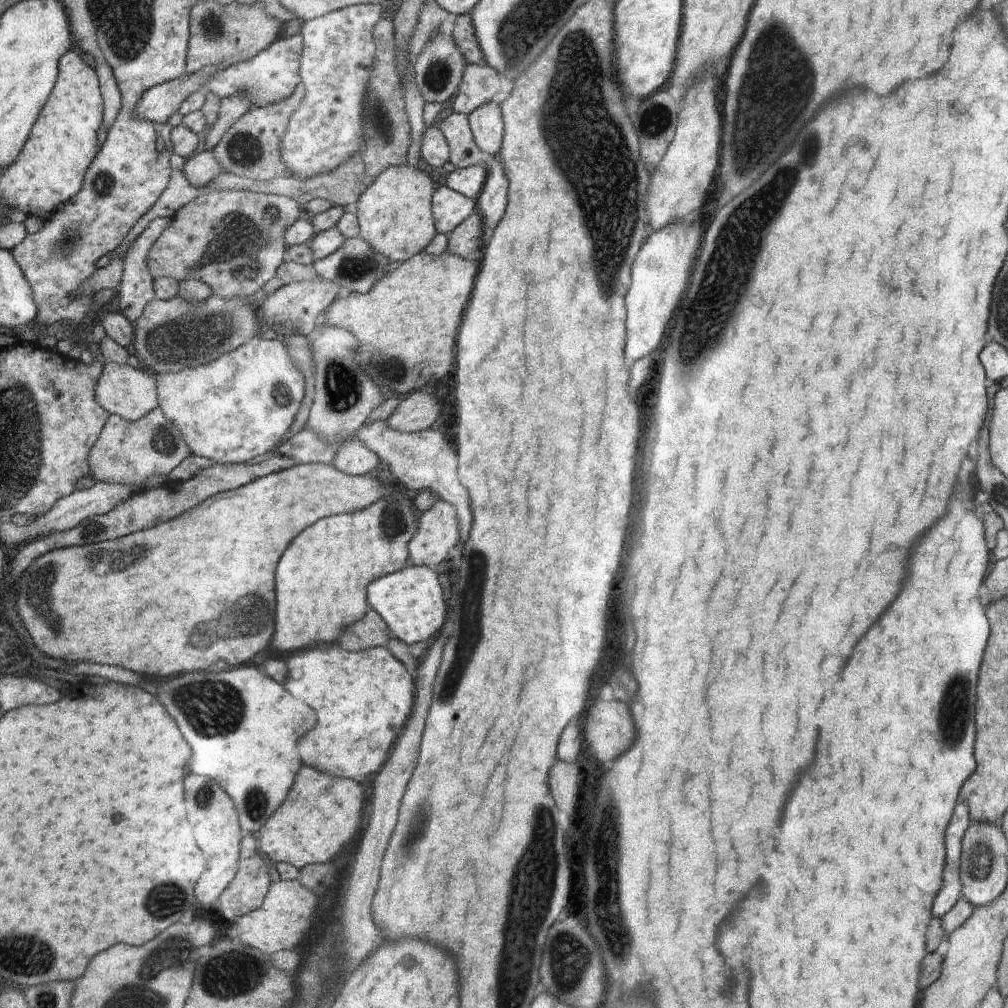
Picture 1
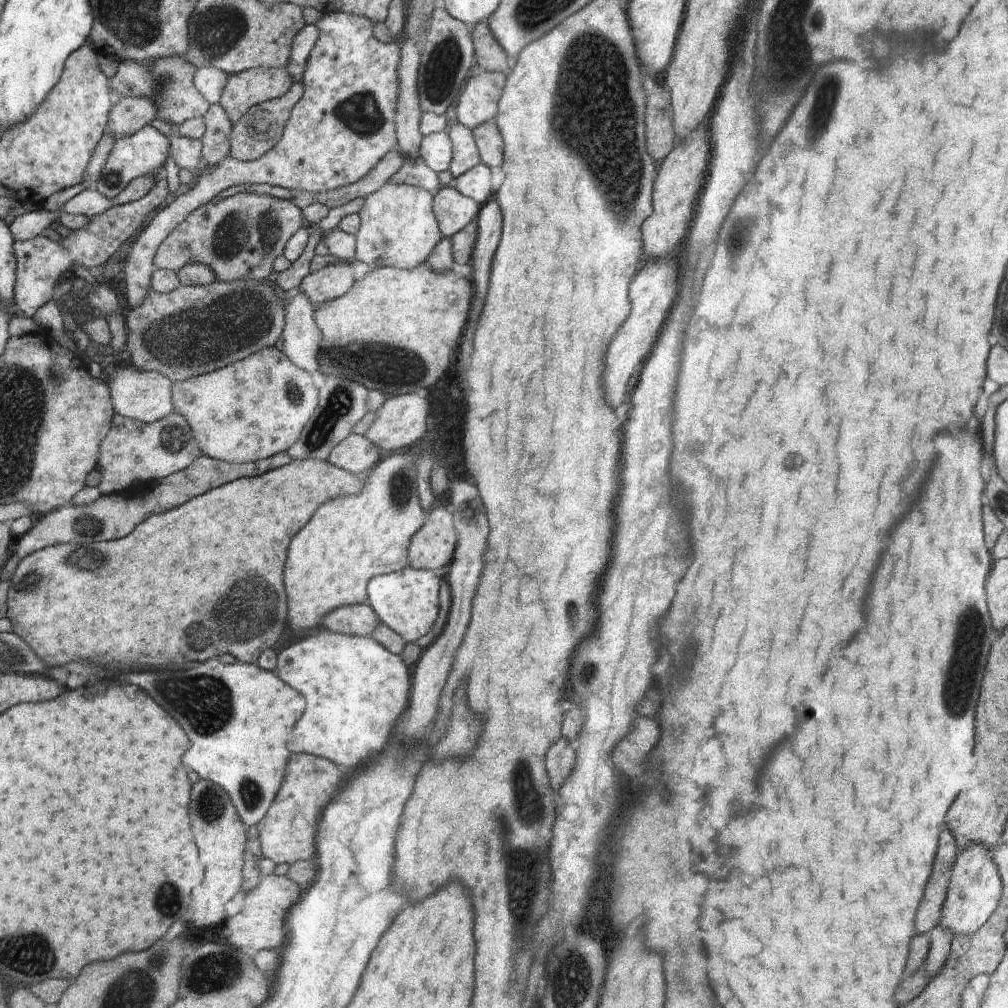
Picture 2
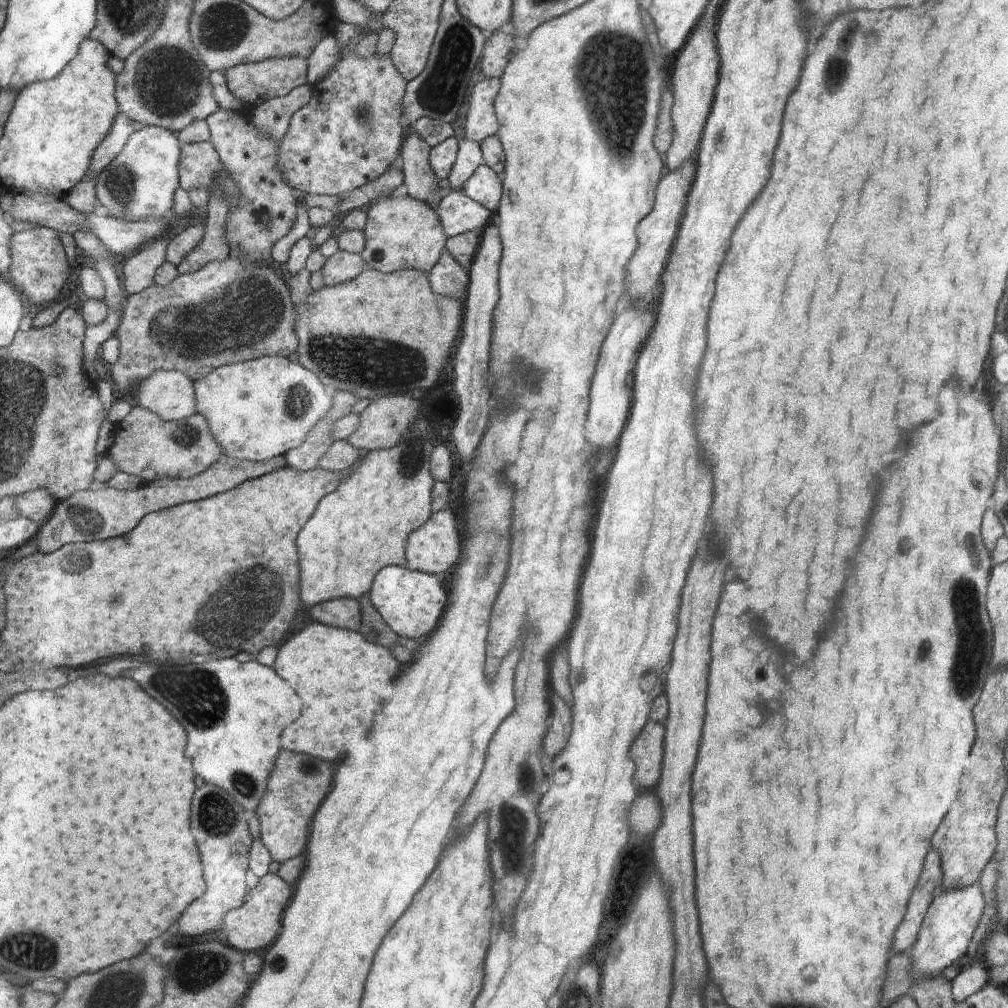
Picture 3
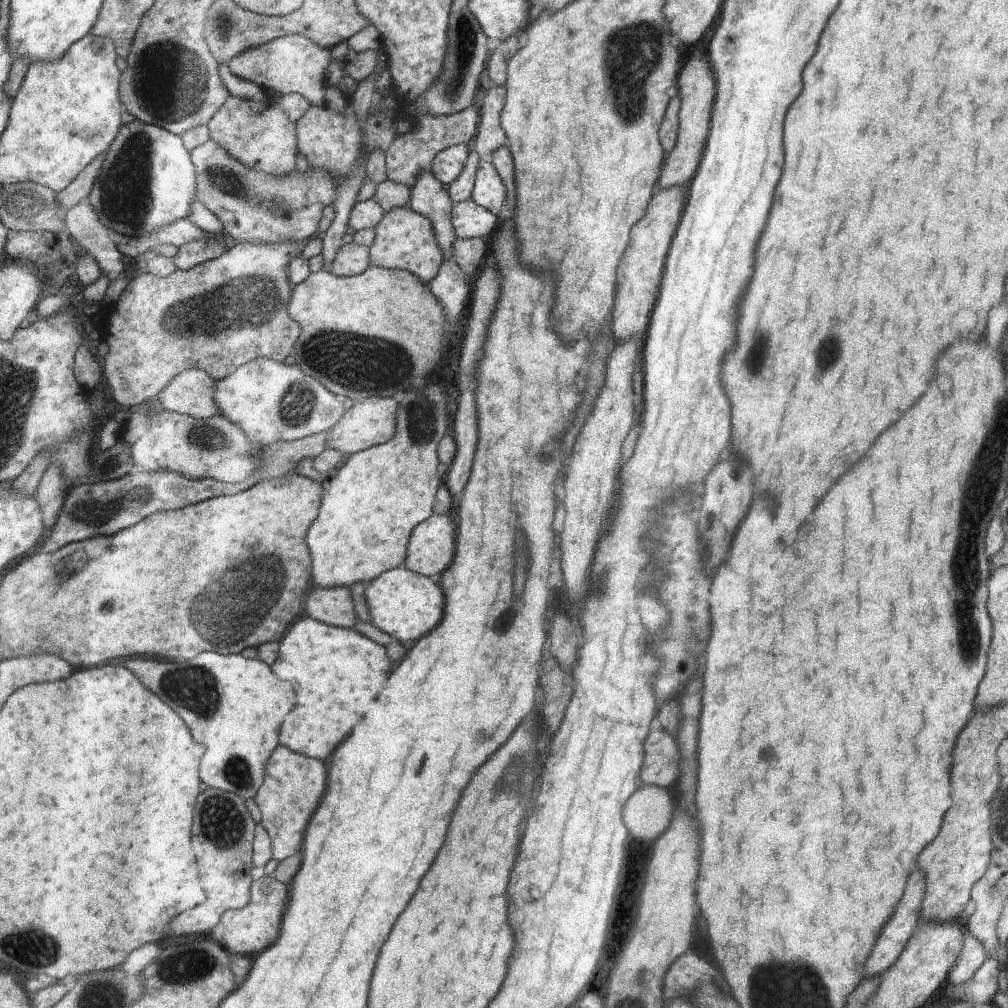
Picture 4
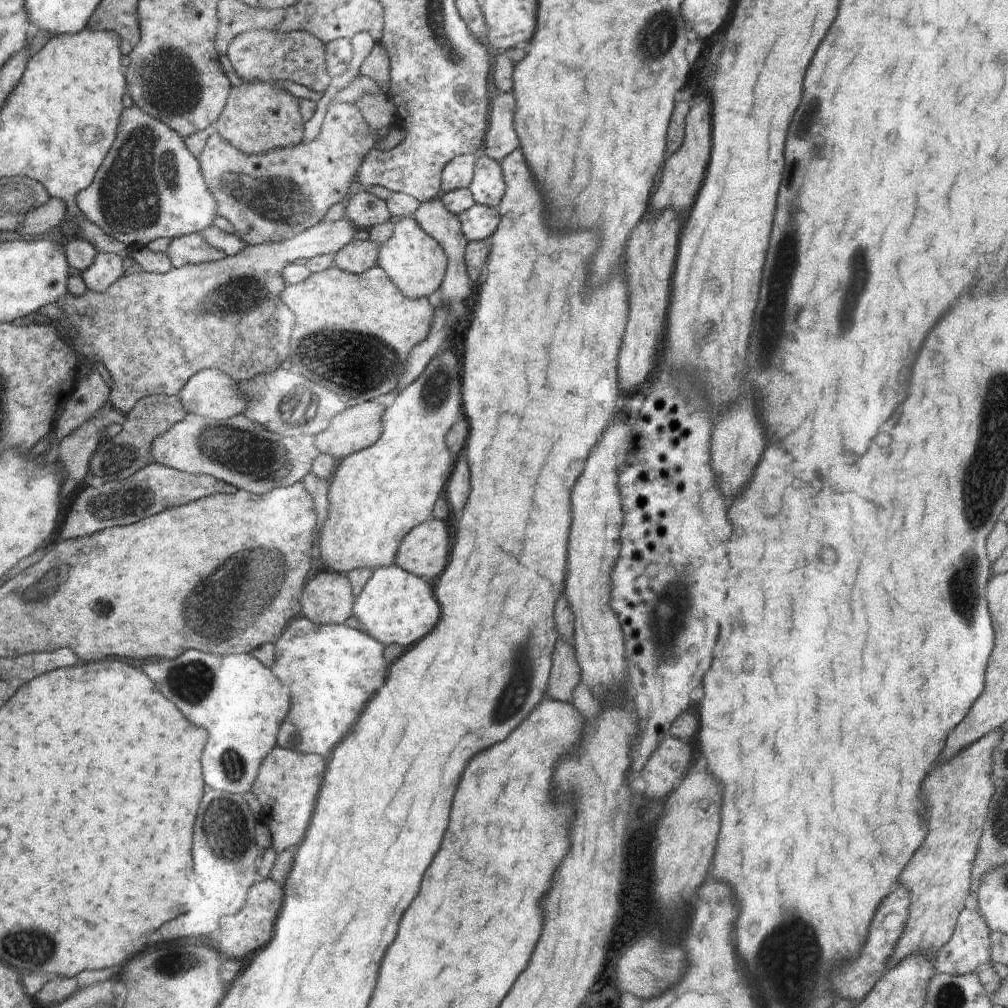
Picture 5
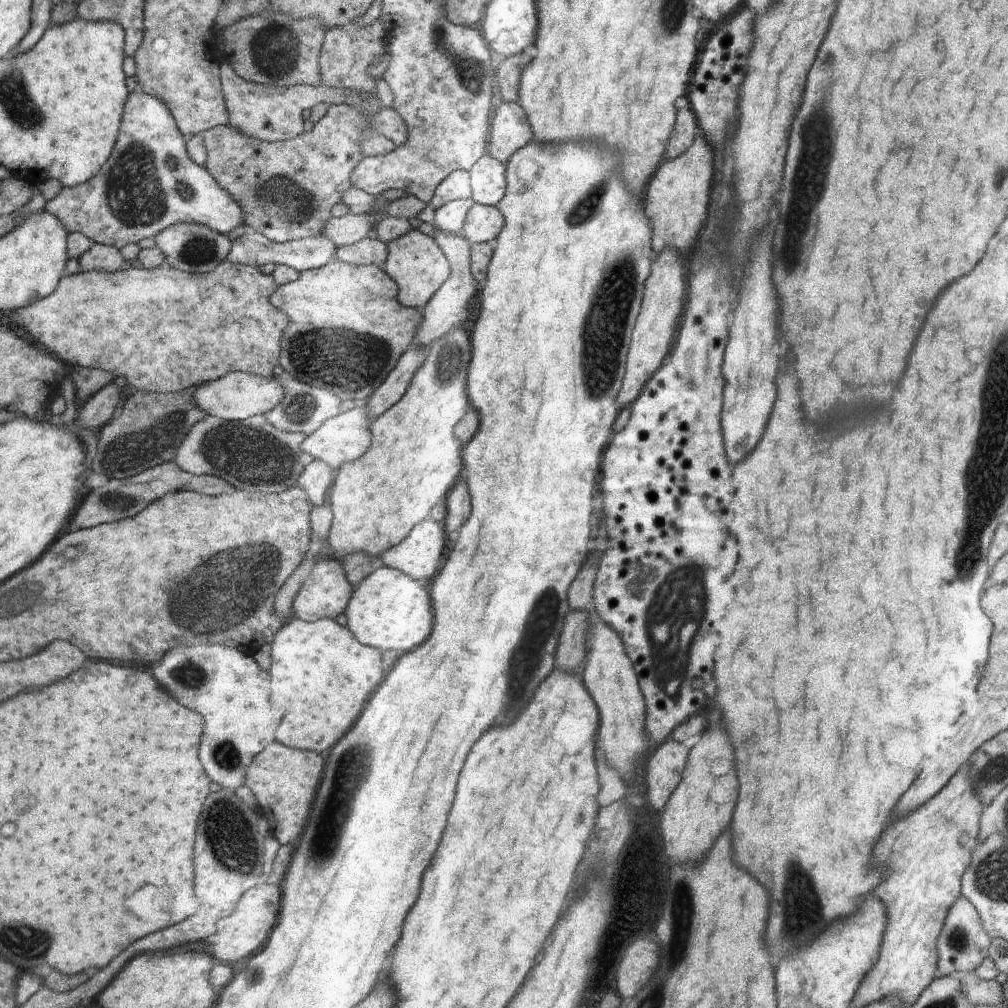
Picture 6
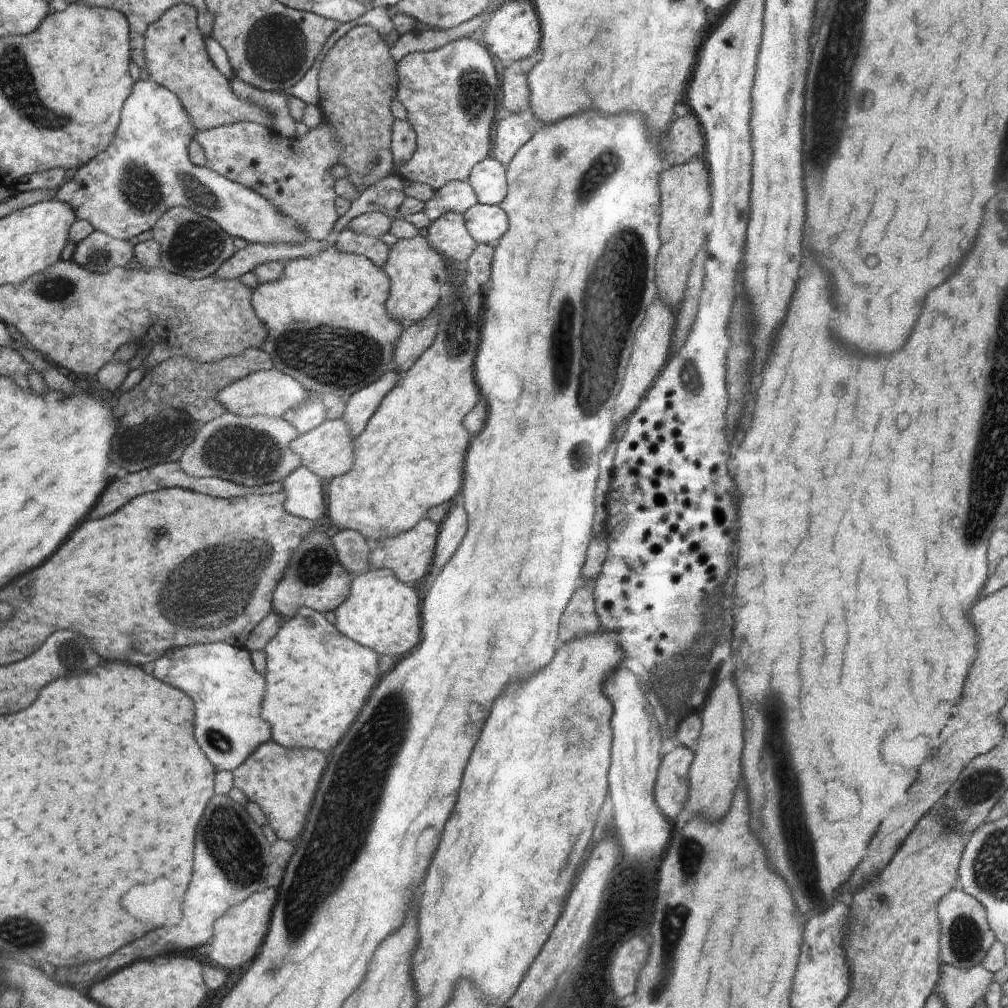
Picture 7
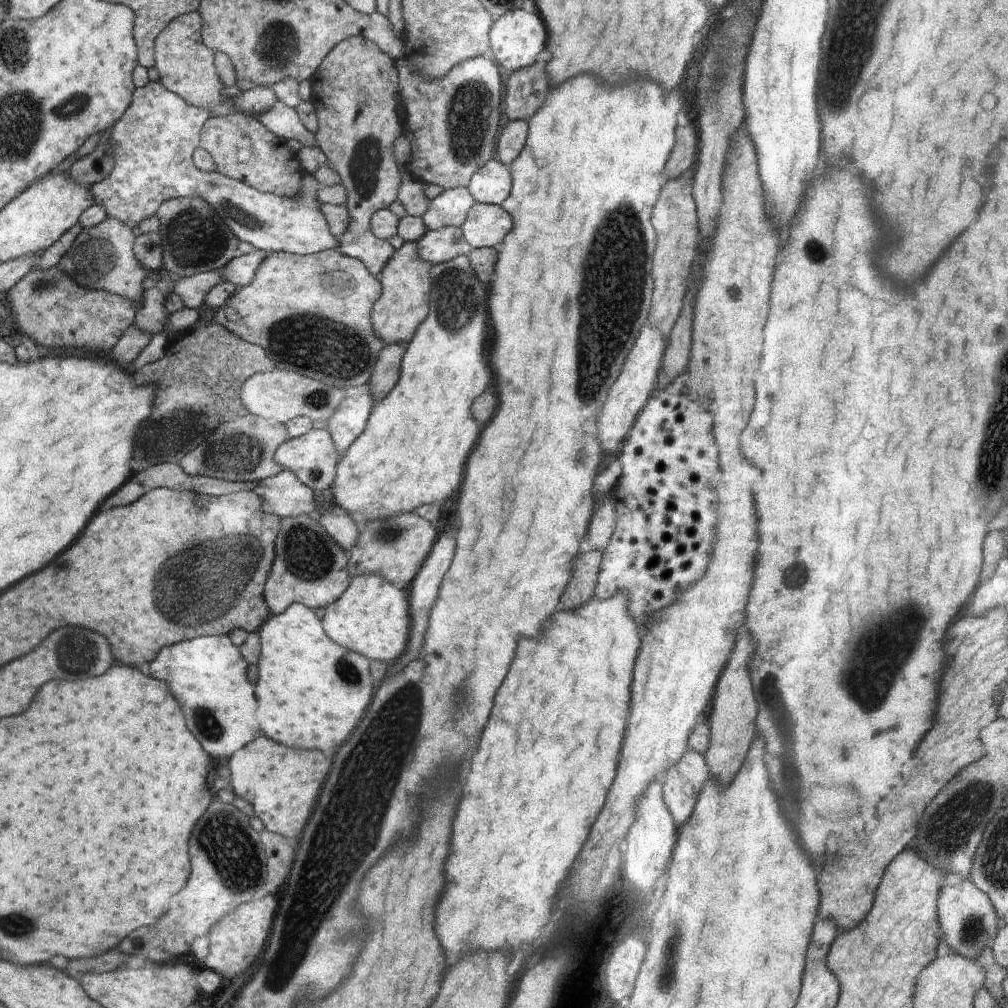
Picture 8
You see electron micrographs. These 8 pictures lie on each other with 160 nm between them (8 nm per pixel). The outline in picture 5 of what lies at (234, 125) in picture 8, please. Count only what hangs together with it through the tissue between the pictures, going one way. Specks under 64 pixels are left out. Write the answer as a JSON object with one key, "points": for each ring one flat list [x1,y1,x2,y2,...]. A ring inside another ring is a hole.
{"points":[[332,100,327,106,319,135,309,144,290,149,272,149,263,155,255,155,242,152,225,137,212,133,197,159,206,186,217,200,218,214,234,226,234,234,246,245,257,245,298,235,324,220,330,207,344,203,350,196,351,184,356,182,364,156,376,146,376,138,374,130,368,126,354,103]]}

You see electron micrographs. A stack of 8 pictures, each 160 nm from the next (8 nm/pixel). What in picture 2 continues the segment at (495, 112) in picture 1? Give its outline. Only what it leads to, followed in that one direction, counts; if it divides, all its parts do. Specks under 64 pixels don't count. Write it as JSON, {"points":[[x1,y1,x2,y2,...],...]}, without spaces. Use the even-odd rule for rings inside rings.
{"points":[[496,119,480,123,472,131,481,162,488,168,500,168,504,162,504,140]]}

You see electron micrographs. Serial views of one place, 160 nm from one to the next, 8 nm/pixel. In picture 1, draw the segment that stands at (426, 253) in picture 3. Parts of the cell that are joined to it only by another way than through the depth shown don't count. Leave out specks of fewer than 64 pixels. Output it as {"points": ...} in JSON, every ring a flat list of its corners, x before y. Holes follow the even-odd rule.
{"points":[[412,165,388,167,369,184,357,200,359,236,377,253,383,254,395,265,411,256,424,252,436,235,436,218,433,216,434,184,424,169]]}

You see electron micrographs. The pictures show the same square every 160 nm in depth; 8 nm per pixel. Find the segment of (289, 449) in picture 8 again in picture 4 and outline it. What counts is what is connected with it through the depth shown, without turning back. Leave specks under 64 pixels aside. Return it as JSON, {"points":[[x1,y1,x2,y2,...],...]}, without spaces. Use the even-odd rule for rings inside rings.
{"points":[[394,398,355,400,354,406,328,431,326,448,342,451,349,456,392,440,396,434,396,408,398,402]]}

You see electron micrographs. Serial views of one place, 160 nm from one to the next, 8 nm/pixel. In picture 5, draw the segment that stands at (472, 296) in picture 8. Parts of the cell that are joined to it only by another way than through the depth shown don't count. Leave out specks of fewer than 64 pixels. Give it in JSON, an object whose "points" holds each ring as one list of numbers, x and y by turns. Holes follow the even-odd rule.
{"points":[[446,346,443,347,443,353,435,356,428,362,426,368,420,374,418,380,414,380,408,388,404,388,396,400,392,402,390,406,390,412,386,412,386,436,382,436,382,440,378,440,378,444,374,444,374,448,365,448,353,455,347,456,344,459,338,461,340,466,336,466,334,471,334,478,330,482,330,516,326,518,326,524,324,524,324,532,319,532,320,538,318,538,319,548,319,569,340,573,343,575,349,574,350,571,356,569,377,569,380,567,390,567,396,564,396,554,400,550,401,543,404,542,406,535,412,531,414,526,422,524,424,520,430,520,432,518,432,508,440,496,440,490,444,488,450,472,452,472,452,462,450,462,450,450,446,446,446,432,454,426,454,422,458,420,458,414,460,414,460,406,462,406,462,398,460,398,460,372,458,372,458,366,456,366,456,356,454,352,446,352]]}

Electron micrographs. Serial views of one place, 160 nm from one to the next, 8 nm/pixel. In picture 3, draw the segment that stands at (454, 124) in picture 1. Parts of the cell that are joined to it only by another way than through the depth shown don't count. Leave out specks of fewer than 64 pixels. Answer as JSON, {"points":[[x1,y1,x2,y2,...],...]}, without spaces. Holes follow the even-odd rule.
{"points":[[464,137,457,150,456,162,447,176,450,189,462,189,463,184,474,174,474,171,484,164,481,146,475,140]]}

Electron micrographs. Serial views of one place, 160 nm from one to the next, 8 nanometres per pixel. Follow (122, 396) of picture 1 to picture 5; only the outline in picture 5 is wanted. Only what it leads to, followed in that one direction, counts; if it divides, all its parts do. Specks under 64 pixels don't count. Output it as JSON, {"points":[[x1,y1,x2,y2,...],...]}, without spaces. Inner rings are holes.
{"points":[[202,369,188,380,177,397,187,413,226,420,242,414,247,407,238,385,229,373]]}

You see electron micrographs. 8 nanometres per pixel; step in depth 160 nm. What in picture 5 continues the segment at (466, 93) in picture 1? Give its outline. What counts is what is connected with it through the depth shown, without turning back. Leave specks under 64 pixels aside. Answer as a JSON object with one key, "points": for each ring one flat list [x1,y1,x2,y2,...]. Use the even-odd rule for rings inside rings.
{"points":[[496,92,493,108,490,111,489,130,486,131,486,142,483,154,499,163,510,153,520,149,520,141,513,120,516,115,516,96]]}

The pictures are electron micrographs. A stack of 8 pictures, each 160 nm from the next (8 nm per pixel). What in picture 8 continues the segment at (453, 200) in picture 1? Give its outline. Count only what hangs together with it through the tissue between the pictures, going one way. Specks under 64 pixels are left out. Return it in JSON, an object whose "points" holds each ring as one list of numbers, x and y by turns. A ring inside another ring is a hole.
{"points":[[475,203,461,226,464,240,472,249,494,247,512,230,512,216,501,205]]}

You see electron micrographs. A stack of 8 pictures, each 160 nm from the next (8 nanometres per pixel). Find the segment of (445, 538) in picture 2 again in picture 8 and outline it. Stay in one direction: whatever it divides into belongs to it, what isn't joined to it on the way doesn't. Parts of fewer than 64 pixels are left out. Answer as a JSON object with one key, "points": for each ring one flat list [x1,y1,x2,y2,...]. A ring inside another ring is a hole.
{"points":[[360,512,350,516,358,529,356,544,350,548,350,568,354,568,354,577,378,573,393,584,410,584,436,542,436,530,416,514,396,514,378,520,364,520]]}

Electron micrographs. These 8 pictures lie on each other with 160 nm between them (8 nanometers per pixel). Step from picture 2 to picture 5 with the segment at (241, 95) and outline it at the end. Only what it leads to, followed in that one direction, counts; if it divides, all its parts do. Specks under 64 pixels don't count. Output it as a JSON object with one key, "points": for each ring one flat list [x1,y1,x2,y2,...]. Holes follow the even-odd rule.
{"points":[[257,29,233,38,226,55,236,74,244,82,268,80,282,84,284,80,290,80,306,86,314,93,323,95,330,82,329,70,326,70,326,51,322,41,306,31,292,30,277,33]]}

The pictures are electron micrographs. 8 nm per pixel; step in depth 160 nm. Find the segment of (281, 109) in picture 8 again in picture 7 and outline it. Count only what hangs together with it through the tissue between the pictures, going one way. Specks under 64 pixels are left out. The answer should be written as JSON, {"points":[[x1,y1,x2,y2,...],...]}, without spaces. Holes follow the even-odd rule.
{"points":[[178,3,165,10,160,19,150,24,145,38,145,66,150,74,149,82,159,84,179,97,190,122,198,131,240,121,269,128,271,115,261,106,238,97,210,60,202,32,196,26,196,10,192,5]]}

